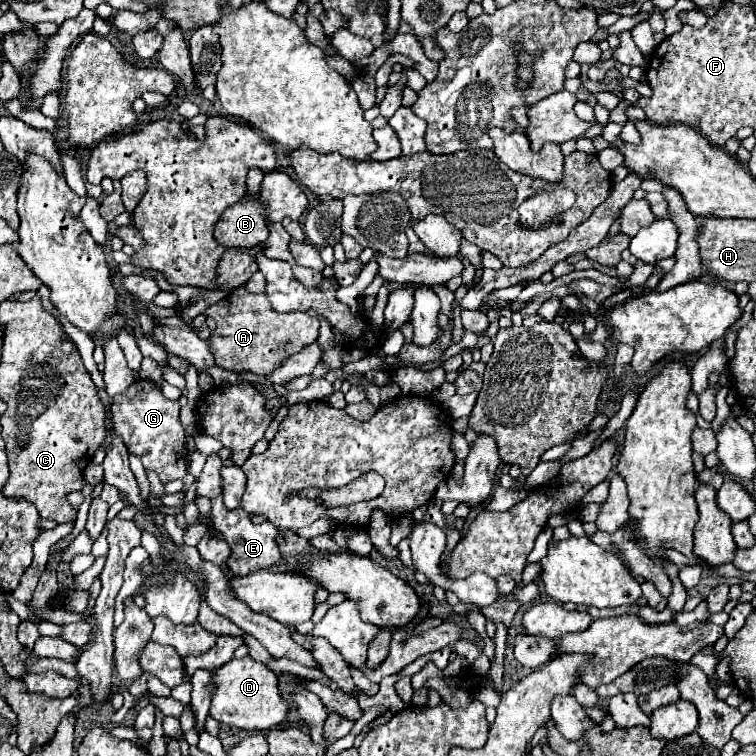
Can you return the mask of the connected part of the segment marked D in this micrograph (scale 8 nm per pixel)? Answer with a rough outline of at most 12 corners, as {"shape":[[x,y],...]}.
{"shape":[[250,655],[214,673],[210,715],[268,731],[288,717],[278,675]]}

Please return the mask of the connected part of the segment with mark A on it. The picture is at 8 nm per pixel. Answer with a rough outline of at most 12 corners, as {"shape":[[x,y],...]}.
{"shape":[[238,289],[204,311],[214,359],[270,373],[318,339],[304,311]]}

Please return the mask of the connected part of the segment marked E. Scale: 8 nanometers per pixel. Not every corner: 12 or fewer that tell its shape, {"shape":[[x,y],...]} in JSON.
{"shape":[[212,499],[210,529],[228,541],[228,569],[244,577],[280,561],[274,525]]}

